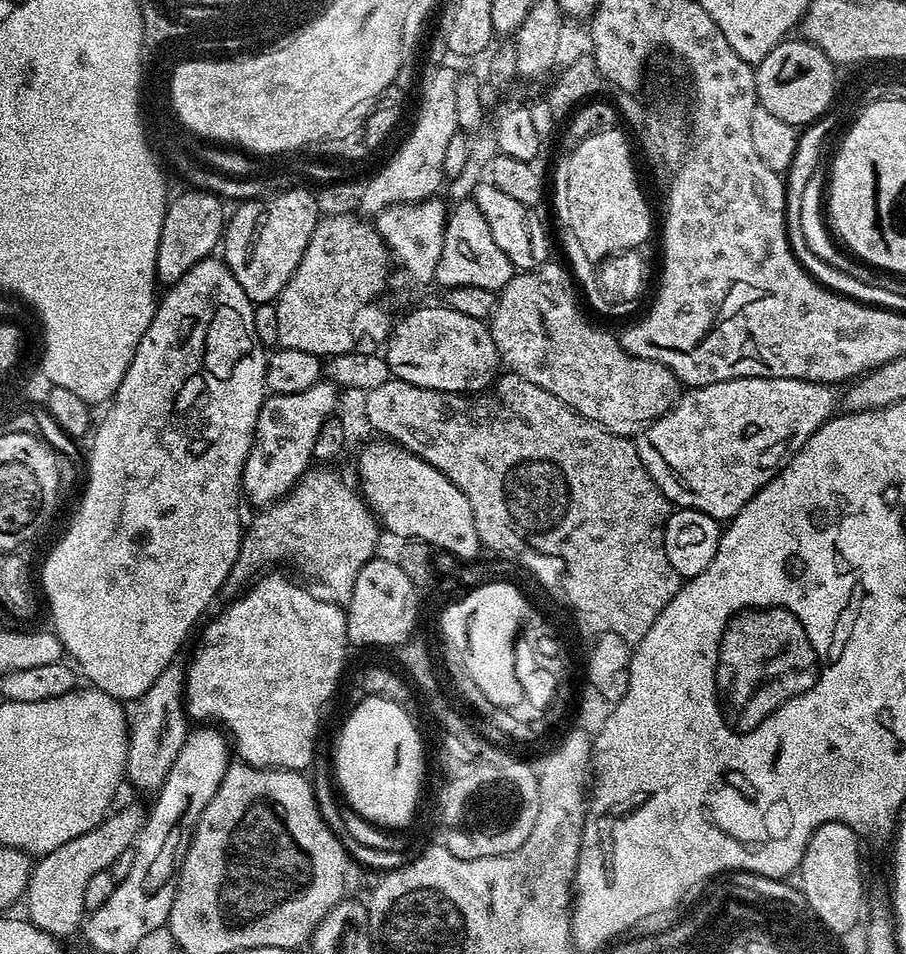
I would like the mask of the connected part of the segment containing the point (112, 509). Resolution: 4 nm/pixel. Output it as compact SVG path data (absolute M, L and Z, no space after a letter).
M215 255L206 257L202 262L198 262L194 266L190 266L190 270L186 270L186 274L182 274L182 278L178 278L178 282L171 285L167 289L168 292L159 297L156 305L156 313L150 322L150 326L146 330L146 334L142 338L142 342L138 342L138 350L134 354L134 358L130 362L130 366L126 370L126 374L122 378L122 382L118 386L116 395L112 397L110 403L103 409L104 417L99 417L98 423L95 425L94 431L91 433L90 441L92 440L92 453L88 456L88 485L84 488L84 497L80 500L80 509L76 512L76 517L72 520L72 525L64 532L64 537L57 542L52 548L52 553L44 560L44 592L48 595L48 608L52 611L52 624L56 636L60 639L60 645L64 647L65 653L74 661L75 667L79 669L89 685L98 690L102 690L106 694L110 694L115 700L121 702L135 702L140 699L142 694L146 694L146 690L150 690L150 686L154 686L154 682L158 682L158 674L162 674L162 670L166 670L177 659L176 655L180 652L180 647L188 640L188 635L192 632L192 627L200 620L200 615L207 610L212 604L212 599L220 592L220 587L223 589L228 582L228 576L232 572L234 562L240 553L240 542L244 539L245 529L240 528L240 500L242 504L242 481L244 479L244 463L252 449L252 440L256 437L256 423L258 422L258 414L262 410L266 399L266 359L265 345L260 343L258 334L254 334L254 305L250 297L246 294L246 290L242 290L242 286L238 286L238 278L234 278L234 274L229 270L223 259L217 258Z

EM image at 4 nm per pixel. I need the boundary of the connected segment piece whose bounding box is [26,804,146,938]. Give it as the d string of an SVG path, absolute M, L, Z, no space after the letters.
M136 804L118 808L105 816L101 824L94 826L94 830L86 830L86 834L78 838L70 838L66 846L58 846L58 850L47 852L33 863L26 889L26 916L34 926L46 930L46 934L57 938L72 936L75 932L77 935L86 920L86 882L90 882L94 874L109 871L118 854L129 851L135 845L136 836L144 825L145 809L140 809Z

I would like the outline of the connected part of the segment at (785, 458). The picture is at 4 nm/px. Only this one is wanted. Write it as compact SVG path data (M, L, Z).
M761 376L734 378L726 382L707 384L701 388L688 388L671 410L659 416L656 420L653 420L651 424L645 424L644 427L640 429L634 440L636 449L638 450L638 458L642 458L642 466L646 466L650 478L654 478L654 482L660 487L662 494L666 494L668 501L675 505L676 508L702 510L706 514L710 514L710 518L714 518L718 522L730 521L740 513L742 506L746 506L746 502L750 502L750 498L754 498L754 494L758 490L762 490L762 486L766 486L766 482L770 482L779 474L780 469L792 459L793 454L796 453L827 420L832 419L838 408L838 392L836 396L836 391L837 389L830 384L819 384L818 382L795 380L794 378L762 378Z

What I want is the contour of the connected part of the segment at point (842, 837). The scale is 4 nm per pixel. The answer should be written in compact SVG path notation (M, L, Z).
M826 822L814 830L798 869L798 889L828 931L845 929L856 918L860 894L866 888L864 868L860 865L861 837L842 822Z

